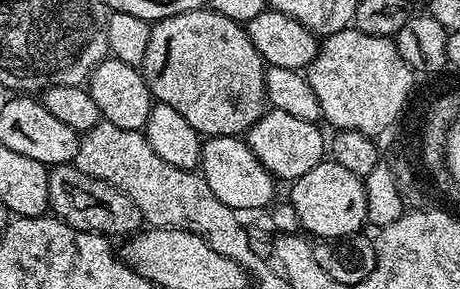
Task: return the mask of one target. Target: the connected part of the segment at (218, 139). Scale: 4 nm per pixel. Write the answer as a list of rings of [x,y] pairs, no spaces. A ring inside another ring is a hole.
[[[209,136],[203,140],[203,152],[199,155],[198,171],[204,182],[225,202],[225,206],[236,210],[243,208],[263,208],[276,199],[275,187],[277,181],[265,166],[253,154],[253,150],[247,145],[246,139],[238,136]]]

